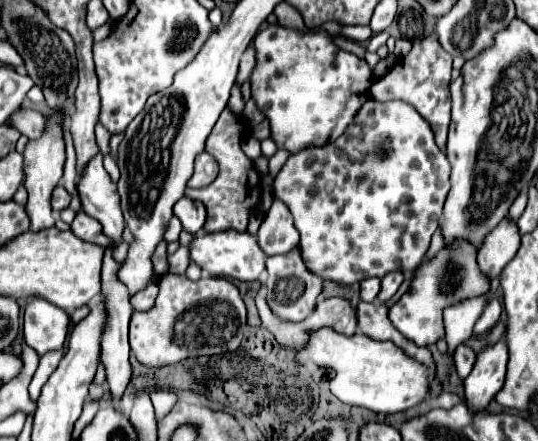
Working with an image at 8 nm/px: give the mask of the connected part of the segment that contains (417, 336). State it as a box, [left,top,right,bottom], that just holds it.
[389,240,489,346]

